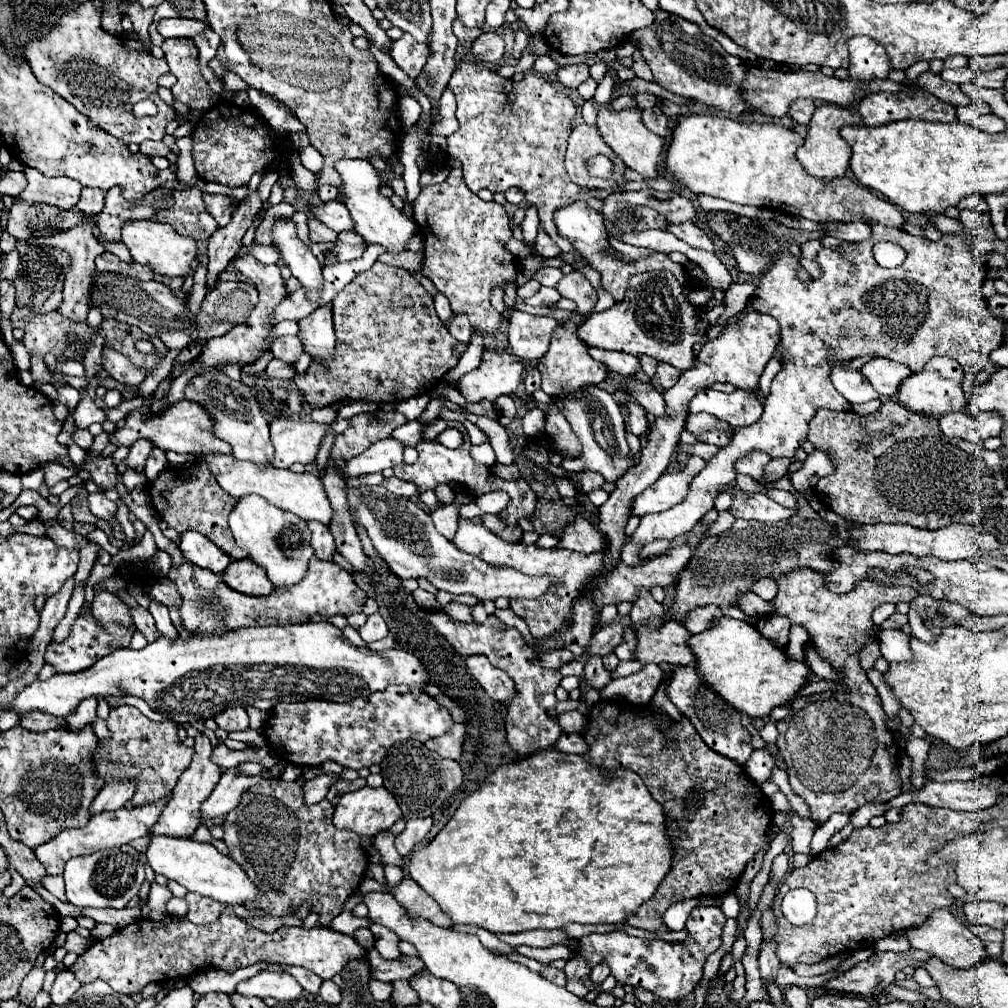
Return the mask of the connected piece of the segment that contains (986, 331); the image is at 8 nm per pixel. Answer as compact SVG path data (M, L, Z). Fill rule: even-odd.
M963 209L959 215L959 221L967 227L967 233L971 239L943 235L939 241L927 241L921 237L913 237L903 229L889 229L889 227L871 223L873 235L867 241L855 243L855 245L841 245L841 249L849 255L847 259L843 259L839 251L823 247L815 259L821 269L821 277L811 283L797 281L795 271L799 263L791 253L785 253L779 261L775 261L775 265L761 277L761 287L753 293L755 309L775 317L781 325L783 369L773 379L771 393L763 401L765 411L761 415L761 421L745 429L737 429L733 435L733 441L727 447L721 447L719 453L711 461L707 461L707 467L693 479L687 499L667 511L649 513L641 517L641 523L637 531L629 537L629 541L641 543L641 545L647 545L655 539L673 541L675 537L691 531L697 525L697 521L713 507L713 501L719 495L719 487L727 487L737 479L735 463L741 457L749 455L751 451L765 451L771 459L795 457L797 449L807 439L807 423L811 421L811 417L815 415L819 407L825 407L831 411L845 411L849 405L845 397L831 383L831 377L829 377L831 359L853 359L861 355L877 355L877 357L887 357L893 361L901 361L913 371L921 371L931 357L943 355L943 357L951 357L959 361L959 365L963 367L965 371L963 391L967 395L973 393L975 383L985 383L987 377L999 369L989 359L989 353L1003 343L1003 323L989 313L987 301L981 295L981 285L987 273L987 253L993 251L993 239L997 239L997 235L993 231L989 215L983 211ZM879 241L891 241L903 247L907 251L907 259L903 261L903 265L895 269L885 269L877 265L873 257L873 245Z

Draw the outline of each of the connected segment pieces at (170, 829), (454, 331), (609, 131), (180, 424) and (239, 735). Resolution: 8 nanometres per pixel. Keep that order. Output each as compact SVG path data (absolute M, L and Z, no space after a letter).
M205 735L195 737L193 751L195 751L193 761L191 761L189 769L179 777L163 813L159 815L159 821L149 831L151 835L157 833L157 835L171 835L171 837L189 837L199 827L199 805L209 797L209 793L213 791L215 783L219 781L223 769L219 765L213 765L213 761L211 761L213 745L209 743L209 739Z
M455 315L451 319L451 323L449 323L449 333L455 339L459 339L461 343L469 343L471 341L471 335L473 335L473 331L469 327L469 319L465 315Z
M605 105L603 109L599 109L597 115L597 129L603 135L605 143L623 159L623 163L631 169L635 169L637 173L641 173L645 179L657 179L661 177L657 171L657 163L659 163L659 155L663 155L665 151L665 139L651 133L643 119L641 119L641 109L623 109L623 111L613 111L611 105Z
M187 399L175 403L165 413L159 413L153 419L141 419L141 411L135 409L129 413L125 427L111 435L113 443L127 445L127 447L131 447L137 439L149 439L155 443L155 447L165 449L165 451L175 451L175 453L193 453L193 455L197 455L197 453L233 453L233 449L229 449L229 443L221 441L213 433L213 419L209 417L209 413L205 413L203 405L197 405Z
M245 729L245 731L233 731L233 733L229 733L229 737L231 739L237 739L237 741L249 741L249 743L253 743L253 745L257 745L257 747L263 747L265 745L265 735L263 735L263 731L261 729Z

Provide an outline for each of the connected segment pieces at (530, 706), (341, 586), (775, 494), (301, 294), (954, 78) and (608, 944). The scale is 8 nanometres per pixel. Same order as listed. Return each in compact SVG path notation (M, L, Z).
M427 611L427 621L433 625L433 629L437 629L437 633L441 633L449 641L449 645L461 657L485 655L485 657L489 657L489 661L493 665L507 671L509 677L515 681L517 695L513 697L513 701L509 705L505 729L507 729L509 745L521 757L547 749L561 737L563 731L559 727L559 717L549 717L549 709L553 709L557 705L555 689L559 687L561 675L537 665L535 651L523 641L521 633L515 627L509 627L503 621L499 621L495 617L495 613L489 615L485 623L459 623L459 621L453 621L453 617L449 617L443 611Z
M313 557L309 561L307 575L301 583L295 583L285 589L275 589L265 597L241 595L235 589L229 589L225 581L209 569L201 569L189 561L183 561L179 567L171 567L167 577L173 581L181 595L181 623L189 633L221 635L229 629L241 627L261 627L261 625L291 625L307 623L313 615L333 617L333 615L351 615L359 613L365 603L365 593L353 581L351 573L341 569L337 563L319 561Z
M770 489L767 492L767 496L787 508L793 508L798 505L794 495L784 490Z
M299 289L295 293L289 293L287 299L283 299L283 303L277 307L275 311L275 323L283 321L283 319L293 319L299 321L303 317L307 317L315 307L307 301L306 289Z
M963 67L963 69L943 69L943 73L941 73L941 77L943 77L945 81L959 83L959 85L973 81L975 75L977 75L977 73L975 73L971 67Z
M699 905L695 907L686 921L685 929L689 932L689 939L683 941L681 945L675 943L665 943L665 941L649 941L649 939L639 939L631 937L623 931L613 931L613 933L591 933L579 939L579 951L587 965L593 969L593 965L599 965L601 961L609 963L611 975L629 987L643 987L655 993L659 999L669 999L677 1001L687 997L693 987L699 983L703 977L703 965L710 954L719 949L721 933L727 923L725 913L721 913L721 907L715 905Z

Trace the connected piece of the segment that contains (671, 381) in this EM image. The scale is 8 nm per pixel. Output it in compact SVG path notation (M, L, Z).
M659 363L657 367L657 375L651 379L651 385L655 389L669 389L677 383L677 379L681 377L681 371L679 369L673 369L673 365L665 365L665 363Z

